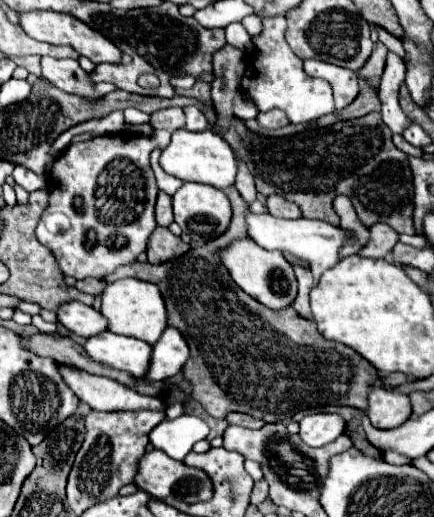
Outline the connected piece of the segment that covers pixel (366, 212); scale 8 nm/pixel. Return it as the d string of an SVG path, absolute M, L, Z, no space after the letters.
M378 112L336 122L326 128L304 130L282 138L260 136L248 130L242 120L232 118L228 128L220 130L220 136L230 144L236 156L248 164L252 176L256 178L256 190L262 196L270 196L270 194L284 196L286 200L298 204L304 218L320 218L328 224L334 224L332 202L334 202L334 196L344 194L344 196L350 196L356 208L356 214L366 228L370 228L376 222L386 222L398 234L416 234L412 224L412 174L408 172L408 156L392 144L392 132L382 122L382 116Z

